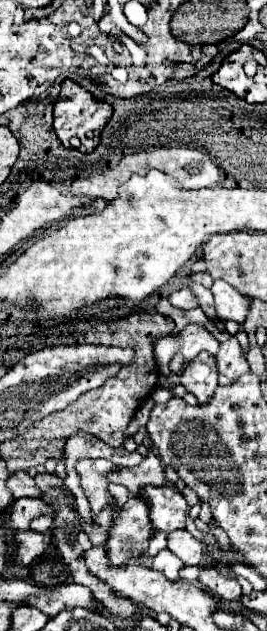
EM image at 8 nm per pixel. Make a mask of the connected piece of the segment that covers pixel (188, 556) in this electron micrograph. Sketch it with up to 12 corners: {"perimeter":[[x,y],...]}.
{"perimeter":[[187,529],[169,533],[169,549],[197,565],[203,549]]}

